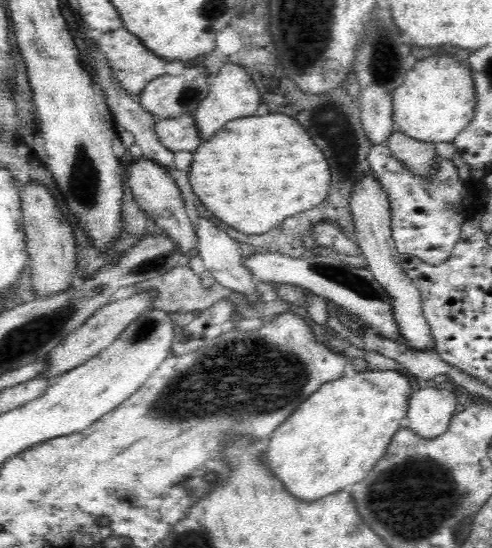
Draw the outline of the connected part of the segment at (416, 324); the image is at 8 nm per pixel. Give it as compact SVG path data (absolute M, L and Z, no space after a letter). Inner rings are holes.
M372 171L357 181L357 188L355 188L350 202L355 240L367 261L366 269L373 274L373 277L391 297L393 317L400 329L403 342L413 349L427 350L429 342L433 340L433 335L429 323L423 315L422 296L401 267L403 260L392 237L390 202L385 189L377 181L377 177Z

